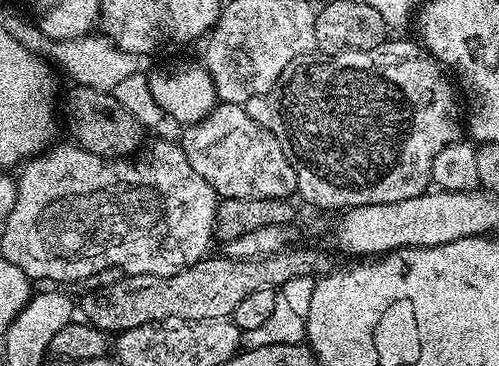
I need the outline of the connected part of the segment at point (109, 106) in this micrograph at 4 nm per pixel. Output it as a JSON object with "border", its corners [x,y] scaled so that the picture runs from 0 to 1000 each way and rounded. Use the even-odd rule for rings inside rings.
{"border":[[[144,230],[126,276],[122,320],[134,328],[134,352],[144,363],[158,404],[176,407],[204,429],[255,434],[279,407],[291,344],[234,276],[224,251],[198,251],[186,238]]]}

